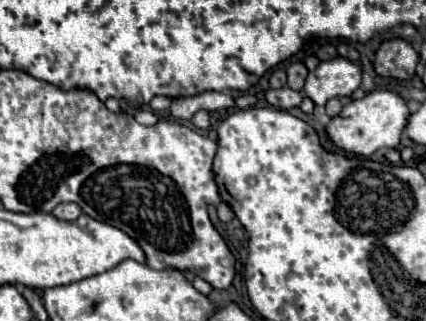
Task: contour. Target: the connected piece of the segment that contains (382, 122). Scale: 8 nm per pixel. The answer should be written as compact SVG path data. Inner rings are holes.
M374 90L360 100L352 100L350 104L346 104L342 112L330 120L326 132L332 142L342 150L360 156L370 156L380 148L398 148L400 136L408 124L408 116L408 104L400 94L390 90Z

